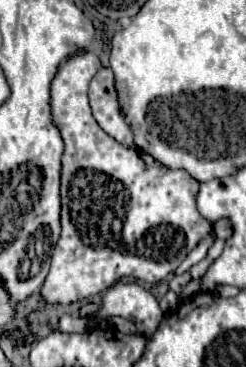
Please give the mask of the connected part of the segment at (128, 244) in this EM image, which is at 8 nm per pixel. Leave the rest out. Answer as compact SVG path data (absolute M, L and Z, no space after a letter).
M77 53L59 67L51 83L51 109L55 125L59 127L61 137L65 141L65 153L61 171L63 231L59 243L53 249L49 275L41 287L41 295L49 303L75 303L89 299L97 293L103 293L123 277L133 277L137 281L155 285L163 281L167 275L171 275L187 257L187 253L193 251L197 243L213 231L211 221L207 221L197 211L195 195L199 189L199 181L195 181L183 169L173 171L161 165L137 147L119 145L119 141L109 137L99 127L99 123L91 115L91 107L87 101L89 81L99 69L101 63L97 55Z

